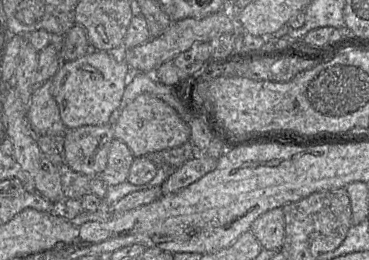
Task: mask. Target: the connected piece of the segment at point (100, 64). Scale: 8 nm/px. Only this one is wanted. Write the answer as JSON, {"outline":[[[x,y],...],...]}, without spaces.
{"outline":[[[91,50],[81,58],[63,62],[51,80],[52,96],[57,102],[65,128],[108,124],[111,114],[120,105],[132,73],[129,66],[121,59],[121,50]]]}

